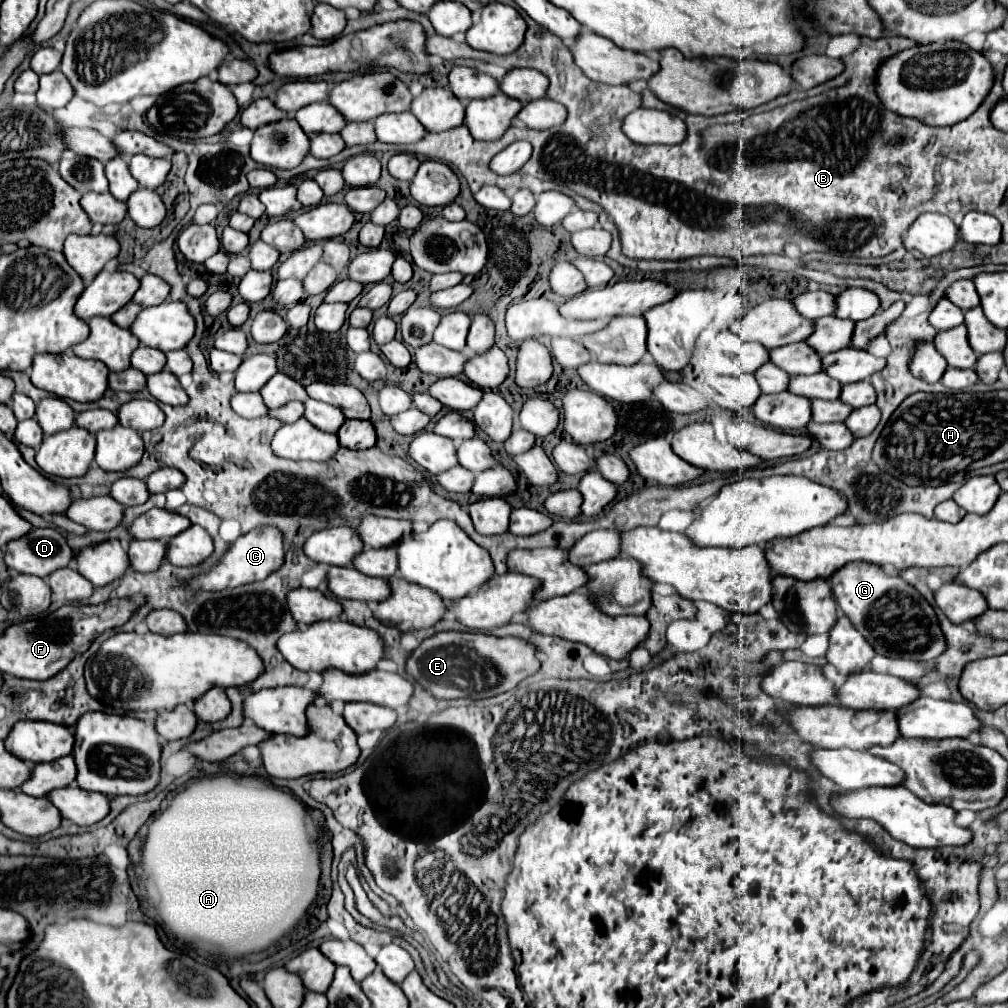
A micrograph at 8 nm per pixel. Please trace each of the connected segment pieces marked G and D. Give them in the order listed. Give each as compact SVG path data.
M848 562L828 580L840 610L878 654L904 660L934 660L944 652L946 644L936 612L918 594L918 590L900 576L890 576L882 566L870 562Z
M32 528L4 548L4 562L10 570L46 578L52 570L68 566L72 550L56 528Z

